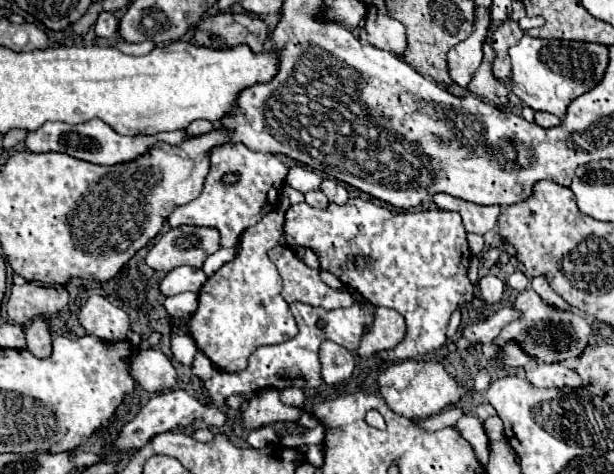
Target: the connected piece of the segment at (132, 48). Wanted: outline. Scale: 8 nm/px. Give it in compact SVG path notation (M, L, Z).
M121 41L117 47L123 53L127 53L127 55L145 55L145 53L149 53L155 47L155 43L153 41L145 41L145 43L127 43L127 41Z

